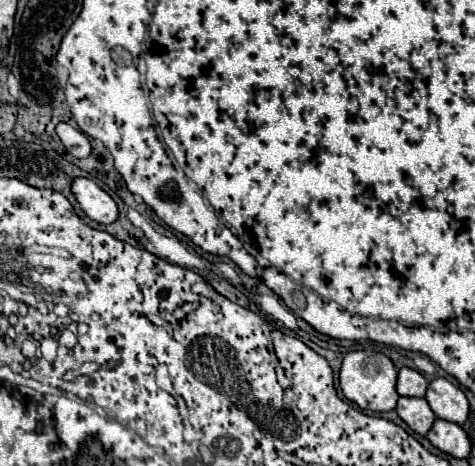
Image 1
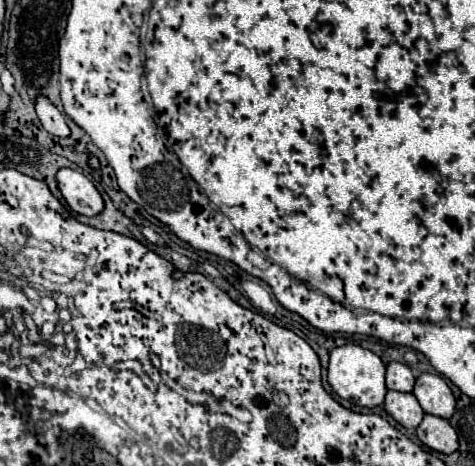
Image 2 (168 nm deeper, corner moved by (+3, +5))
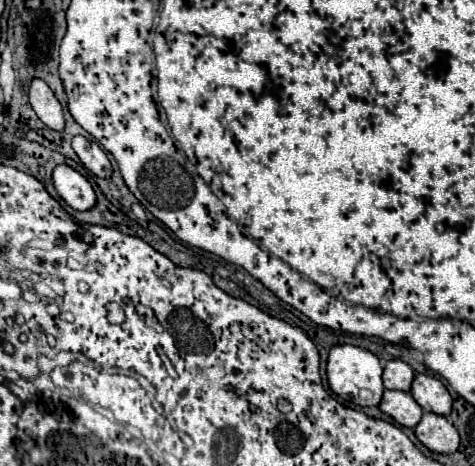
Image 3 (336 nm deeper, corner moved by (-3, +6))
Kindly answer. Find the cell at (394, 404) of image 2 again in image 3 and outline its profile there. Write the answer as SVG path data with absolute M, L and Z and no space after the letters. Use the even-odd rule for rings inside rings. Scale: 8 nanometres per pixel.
M386 390L378 408L388 416L392 416L398 424L408 428L414 428L422 418L420 404L412 398L410 392L402 390Z

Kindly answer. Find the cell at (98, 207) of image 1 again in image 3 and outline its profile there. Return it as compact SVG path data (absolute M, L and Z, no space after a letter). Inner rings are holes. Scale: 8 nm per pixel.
M66 164L56 166L52 172L52 180L60 198L74 210L90 210L96 206L96 192L92 184L74 168Z

